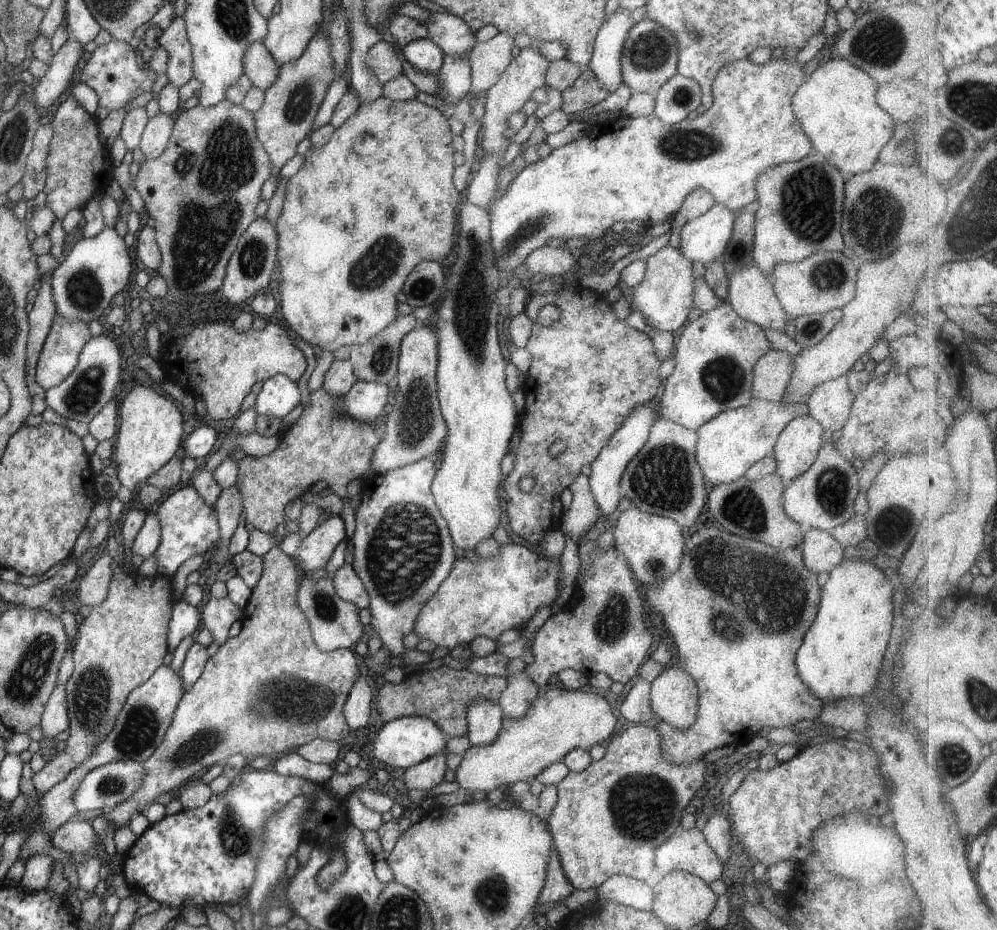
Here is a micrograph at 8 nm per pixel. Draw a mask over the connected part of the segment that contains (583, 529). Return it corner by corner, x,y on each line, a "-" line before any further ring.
577,475
568,489
572,494
572,501
562,512
557,528
565,537
568,536
577,544
576,541
581,536
585,536
589,530
592,530
601,512
591,494
587,476

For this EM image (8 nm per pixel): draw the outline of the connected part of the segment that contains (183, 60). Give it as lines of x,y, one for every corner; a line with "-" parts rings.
175,17
157,38
158,48
167,55
165,76
168,83
183,91
183,86
193,77
191,47
186,36
182,17

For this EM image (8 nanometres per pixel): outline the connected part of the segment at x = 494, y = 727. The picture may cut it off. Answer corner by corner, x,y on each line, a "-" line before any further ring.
475,699
466,708
467,738
471,745
486,745
493,742
503,720
498,701

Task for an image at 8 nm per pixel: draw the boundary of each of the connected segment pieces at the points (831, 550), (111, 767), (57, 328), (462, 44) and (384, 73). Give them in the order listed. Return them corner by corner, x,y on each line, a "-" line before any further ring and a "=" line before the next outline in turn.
821,529
805,532
799,547
803,564
816,575
828,573
851,554
831,536
831,532
=
133,760
113,761
92,768
87,774
83,775
77,790
73,793
73,804
79,812
93,810
95,813
101,813
104,810
112,809
116,804
123,802
134,793
144,774
141,763
133,762
=
55,314
41,346
35,366
35,380
45,391
73,370
83,345
91,338
85,322
67,322
=
431,12
423,24
432,41
445,55
453,58
460,59
467,55
477,43
472,30
458,16
=
389,38
379,39
366,52
366,65
374,72
378,81
383,84
402,73
400,48

